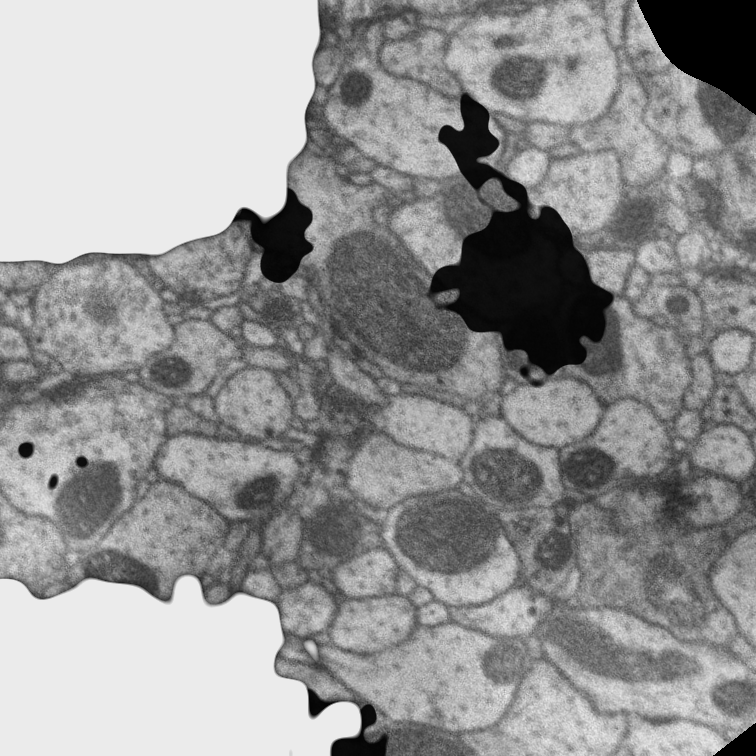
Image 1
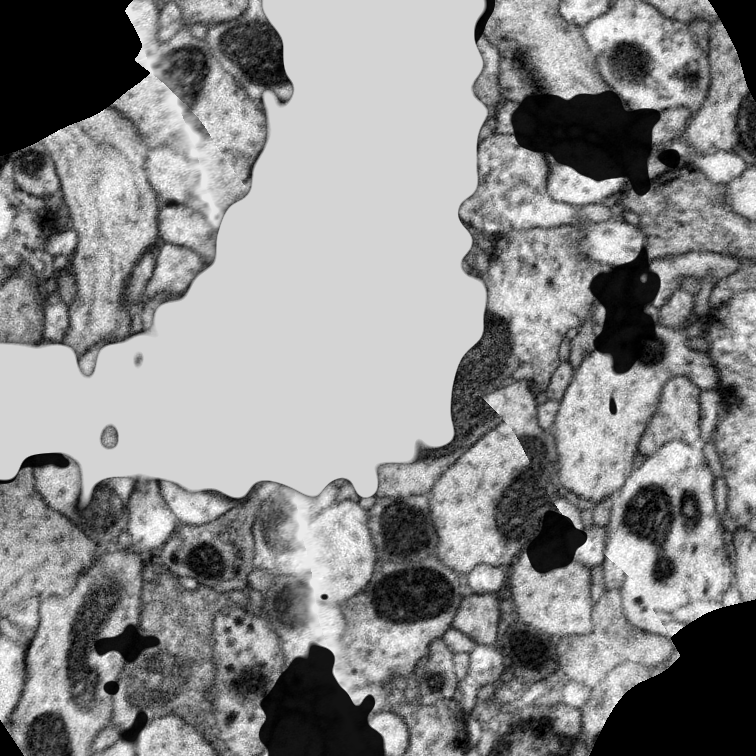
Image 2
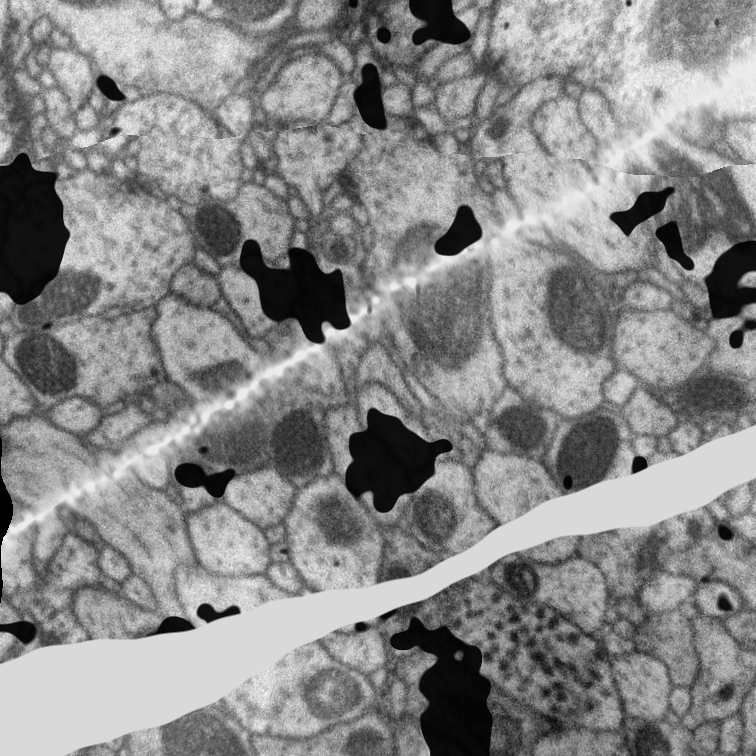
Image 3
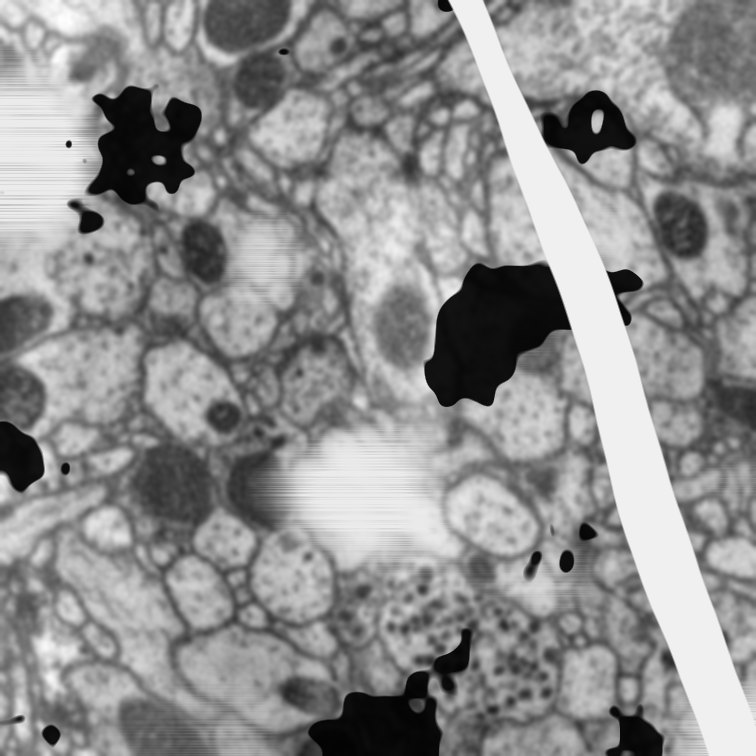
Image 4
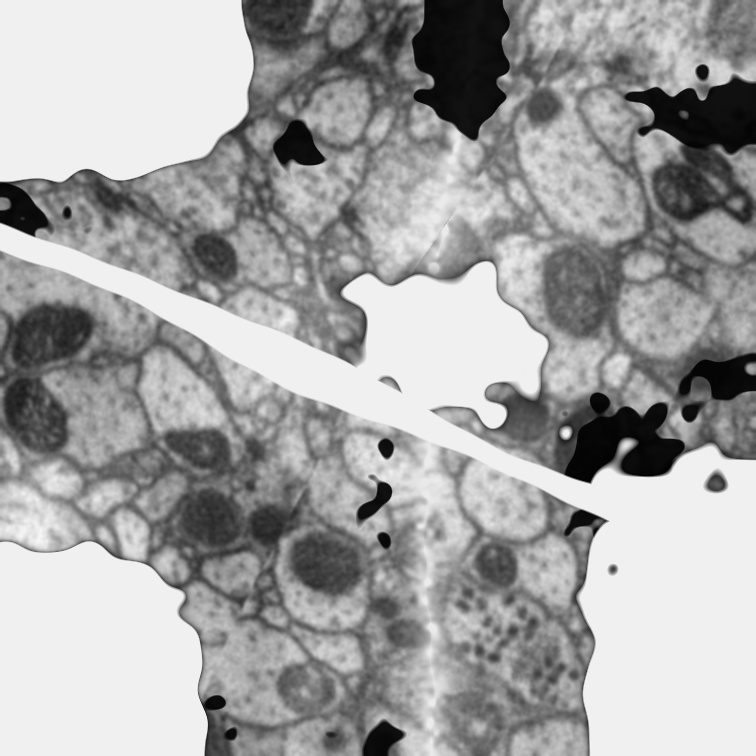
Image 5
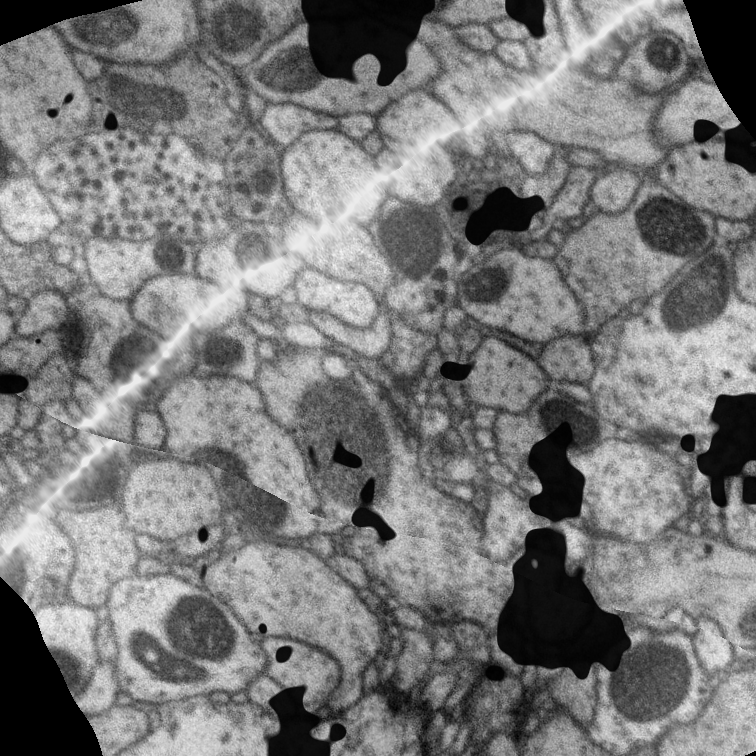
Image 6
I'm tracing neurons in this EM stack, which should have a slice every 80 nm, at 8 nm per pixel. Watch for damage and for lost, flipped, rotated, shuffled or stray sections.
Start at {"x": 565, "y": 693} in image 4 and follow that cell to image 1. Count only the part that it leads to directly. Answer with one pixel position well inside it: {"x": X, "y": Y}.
{"x": 725, "y": 450}

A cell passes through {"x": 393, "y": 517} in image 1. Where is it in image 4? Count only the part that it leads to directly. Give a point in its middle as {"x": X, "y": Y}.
{"x": 293, "y": 581}

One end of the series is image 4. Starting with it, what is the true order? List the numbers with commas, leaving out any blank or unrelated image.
4, 6, 3, 5, 2, 1

